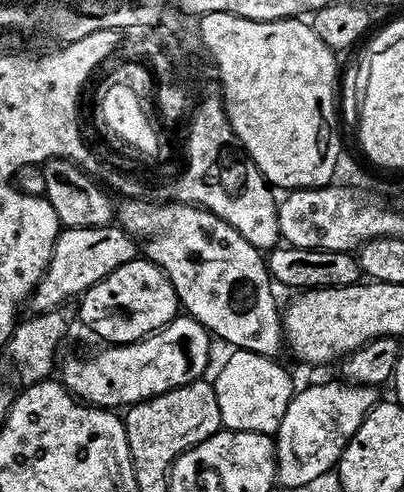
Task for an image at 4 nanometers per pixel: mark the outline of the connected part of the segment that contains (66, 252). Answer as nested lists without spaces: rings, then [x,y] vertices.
[[[117,225],[92,229],[67,227],[59,230],[58,240],[52,249],[52,257],[48,261],[42,280],[33,289],[28,300],[29,306],[34,306],[33,310],[38,313],[61,308],[65,304],[62,302],[69,295],[81,296],[83,291],[96,285],[96,281],[120,269],[120,265],[128,265],[128,261],[132,261],[139,251],[139,244],[127,231]]]

